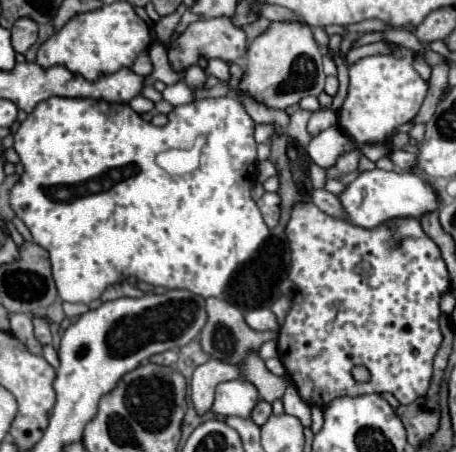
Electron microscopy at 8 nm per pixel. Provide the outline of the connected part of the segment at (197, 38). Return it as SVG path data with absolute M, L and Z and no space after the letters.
M218 16L218 18L202 18L194 24L190 24L170 46L168 46L168 58L170 58L170 64L174 70L180 70L180 68L188 68L192 64L198 62L200 54L206 56L206 58L220 58L224 62L234 62L234 60L240 60L244 54L246 54L246 48L248 48L248 40L246 40L246 32L232 24L230 18L226 16Z

